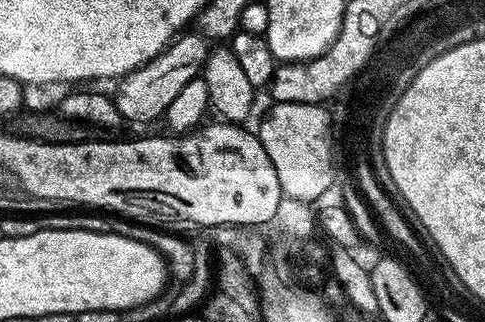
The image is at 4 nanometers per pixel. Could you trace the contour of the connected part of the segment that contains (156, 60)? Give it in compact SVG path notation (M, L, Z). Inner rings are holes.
M183 33L173 40L167 48L156 55L150 62L136 68L130 74L121 77L115 83L116 90L112 92L115 108L121 119L134 124L148 124L159 121L165 110L177 100L179 91L193 80L203 69L204 60L210 51L209 43L198 33Z

